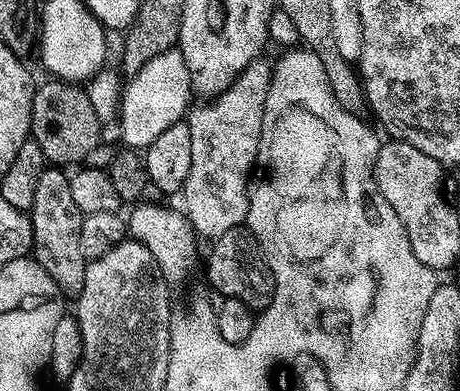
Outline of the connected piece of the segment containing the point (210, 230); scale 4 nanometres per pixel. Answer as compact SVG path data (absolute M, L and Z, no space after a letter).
M264 61L251 62L221 94L211 100L201 101L201 106L193 105L186 115L190 128L190 172L182 191L182 213L188 219L189 227L207 240L221 238L226 232L245 225L248 182L253 166L256 165L259 137L262 136L262 116L266 112L267 90L270 88L273 71L273 63Z

